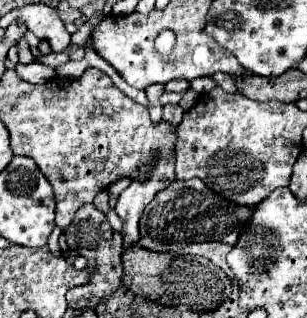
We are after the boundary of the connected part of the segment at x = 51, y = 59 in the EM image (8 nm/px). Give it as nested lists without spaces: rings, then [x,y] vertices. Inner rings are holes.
[[[52,52],[52,54],[48,54],[48,56],[42,56],[42,54],[40,54],[36,60],[42,62],[42,64],[46,64],[46,66],[50,66],[50,68],[58,68],[58,66],[62,66],[64,62],[68,62],[70,58],[68,58],[66,52],[60,52],[60,54]]]

